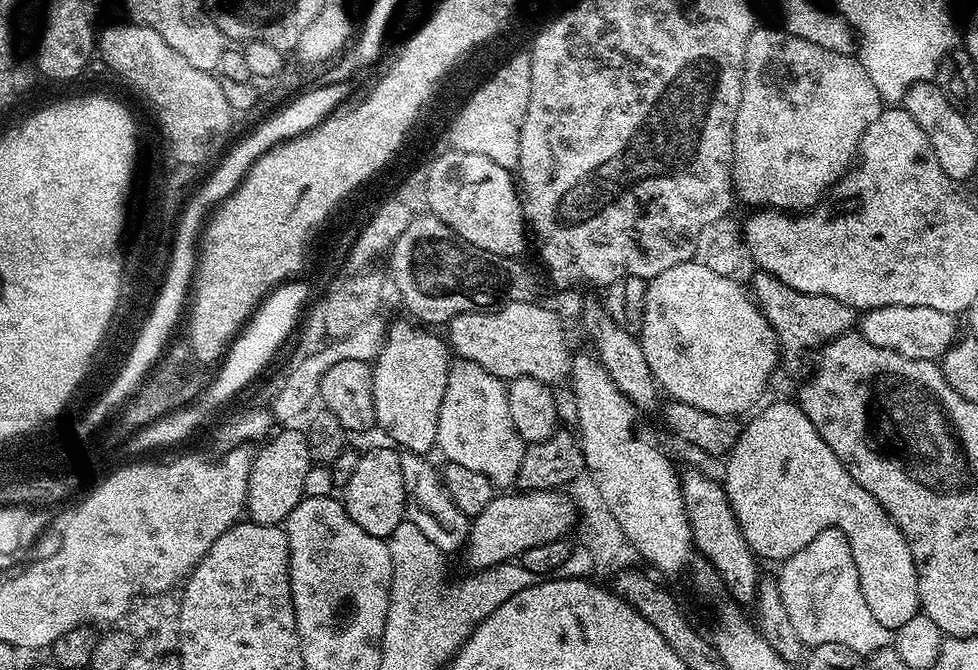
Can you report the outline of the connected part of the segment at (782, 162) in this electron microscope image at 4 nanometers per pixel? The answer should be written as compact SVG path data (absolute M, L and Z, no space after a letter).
M757 26L752 29L750 38L746 42L744 51L744 73L741 77L740 85L740 106L736 114L736 125L732 135L732 187L735 195L744 204L752 204L756 210L812 210L817 207L820 195L824 192L824 187L841 175L845 167L843 156L847 152L857 151L860 139L864 131L880 116L882 111L882 97L878 86L867 74L855 55L834 54L834 50L824 50L822 46L816 46L814 42L808 42L806 38L800 38L789 32L785 32L783 27L763 28Z

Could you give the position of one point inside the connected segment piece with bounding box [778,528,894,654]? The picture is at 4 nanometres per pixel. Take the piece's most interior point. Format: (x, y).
(820, 586)

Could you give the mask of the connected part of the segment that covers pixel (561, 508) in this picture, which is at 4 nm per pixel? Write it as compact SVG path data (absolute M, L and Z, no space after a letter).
M521 491L519 493L521 496L504 496L508 494L500 494L497 495L495 498L489 502L486 506L486 510L482 510L472 521L472 529L471 524L470 527L467 529L468 532L468 540L466 536L466 548L468 544L468 564L470 566L469 569L472 570L485 570L485 569L492 569L497 565L507 564L509 562L515 561L517 557L519 557L521 552L525 552L526 550L530 550L534 546L542 546L543 544L552 544L556 540L564 540L567 537L567 532L571 530L572 527L577 527L578 524L578 505L573 500L571 495L565 494L563 491Z

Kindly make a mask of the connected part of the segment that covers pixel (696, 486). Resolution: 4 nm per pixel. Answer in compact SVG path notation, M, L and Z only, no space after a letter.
M688 472L680 481L680 494L684 499L684 508L690 518L692 541L696 544L697 553L716 569L719 579L732 591L731 599L751 601L756 594L758 575L756 564L758 557L746 542L742 530L736 521L736 515L724 492L723 483L719 479L711 480L700 472Z

